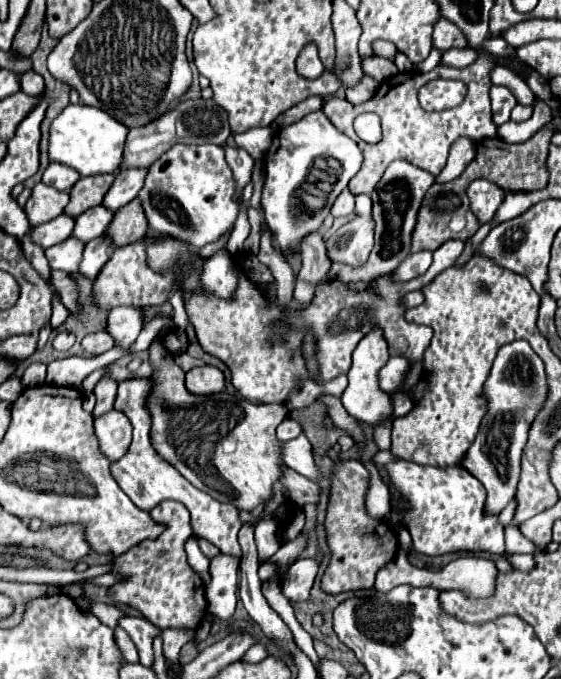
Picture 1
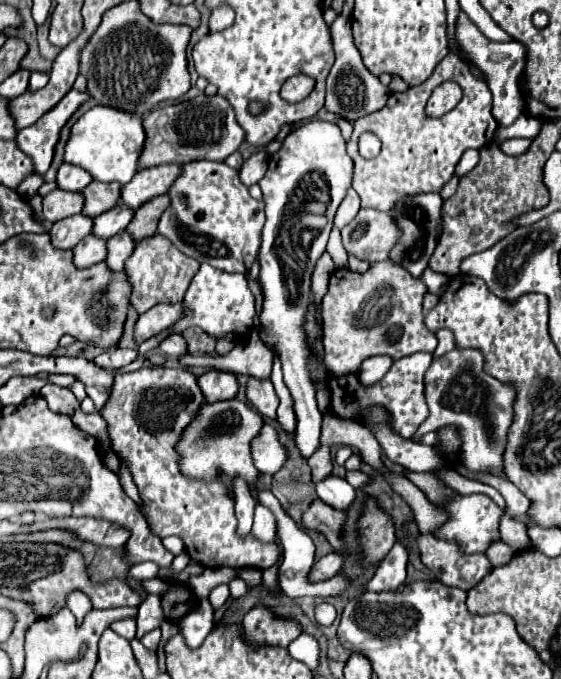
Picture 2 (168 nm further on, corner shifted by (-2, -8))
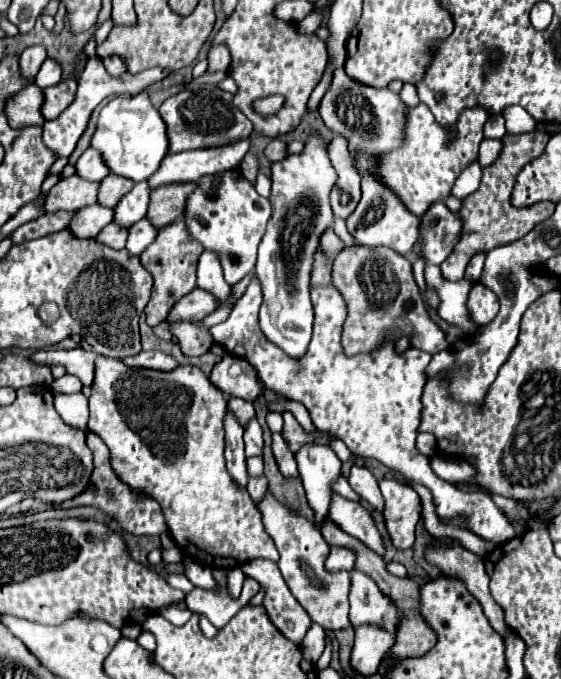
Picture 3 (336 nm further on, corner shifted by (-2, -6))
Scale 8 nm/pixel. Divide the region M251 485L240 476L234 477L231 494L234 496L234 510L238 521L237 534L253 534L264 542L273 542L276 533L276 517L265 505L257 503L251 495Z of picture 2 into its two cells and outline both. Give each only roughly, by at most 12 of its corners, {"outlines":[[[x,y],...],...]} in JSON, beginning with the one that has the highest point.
{"outlines":[[[234,477],[231,494],[237,534],[252,534],[257,501],[251,485]],[[257,503],[252,534],[273,542],[276,517],[265,505]]]}

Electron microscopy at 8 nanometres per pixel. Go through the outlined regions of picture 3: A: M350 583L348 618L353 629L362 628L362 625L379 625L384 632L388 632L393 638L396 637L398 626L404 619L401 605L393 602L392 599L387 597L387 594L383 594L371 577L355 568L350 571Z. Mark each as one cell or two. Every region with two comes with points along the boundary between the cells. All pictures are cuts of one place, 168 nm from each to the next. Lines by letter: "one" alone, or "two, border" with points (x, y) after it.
A: one

